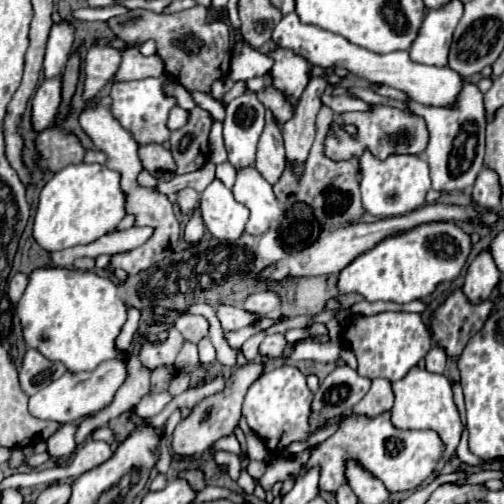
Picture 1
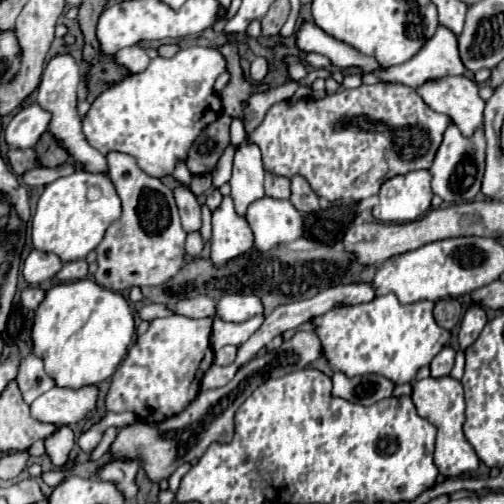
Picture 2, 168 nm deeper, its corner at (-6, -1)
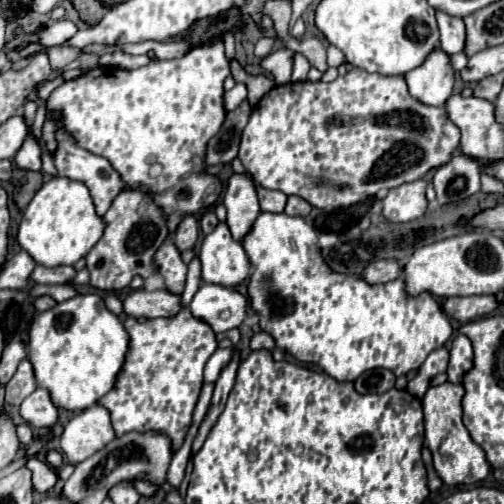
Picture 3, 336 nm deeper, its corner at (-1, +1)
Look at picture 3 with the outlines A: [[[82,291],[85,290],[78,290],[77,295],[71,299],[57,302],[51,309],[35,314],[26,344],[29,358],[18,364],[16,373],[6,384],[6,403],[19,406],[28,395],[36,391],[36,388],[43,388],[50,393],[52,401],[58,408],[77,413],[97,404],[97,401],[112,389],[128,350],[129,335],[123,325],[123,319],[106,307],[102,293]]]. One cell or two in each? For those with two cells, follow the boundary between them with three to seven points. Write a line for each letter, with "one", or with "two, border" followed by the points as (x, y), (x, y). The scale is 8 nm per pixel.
A: two, border (29, 358), (33, 373), (37, 387)

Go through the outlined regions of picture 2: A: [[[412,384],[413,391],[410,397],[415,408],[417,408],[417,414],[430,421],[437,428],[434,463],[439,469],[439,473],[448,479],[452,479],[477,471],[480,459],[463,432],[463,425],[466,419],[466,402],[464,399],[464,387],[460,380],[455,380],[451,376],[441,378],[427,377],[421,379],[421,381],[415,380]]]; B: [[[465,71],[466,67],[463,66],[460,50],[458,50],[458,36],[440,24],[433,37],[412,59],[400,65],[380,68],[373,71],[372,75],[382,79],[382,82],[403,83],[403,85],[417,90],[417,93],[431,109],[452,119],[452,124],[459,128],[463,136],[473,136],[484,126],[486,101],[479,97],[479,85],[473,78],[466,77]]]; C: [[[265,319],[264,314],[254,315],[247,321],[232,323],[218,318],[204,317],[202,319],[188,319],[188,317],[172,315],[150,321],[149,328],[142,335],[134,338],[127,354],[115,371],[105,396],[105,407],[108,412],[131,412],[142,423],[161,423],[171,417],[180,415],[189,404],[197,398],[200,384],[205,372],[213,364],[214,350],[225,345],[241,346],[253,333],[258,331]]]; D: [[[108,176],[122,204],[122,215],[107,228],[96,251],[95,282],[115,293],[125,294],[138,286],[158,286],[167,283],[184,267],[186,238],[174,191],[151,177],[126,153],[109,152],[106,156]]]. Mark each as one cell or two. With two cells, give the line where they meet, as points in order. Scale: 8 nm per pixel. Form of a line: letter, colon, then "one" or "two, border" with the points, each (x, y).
A: one
B: two, border (463, 75), (447, 75), (424, 82), (415, 89)
C: two, border (214, 318), (210, 334), (210, 344), (214, 349)
D: one

